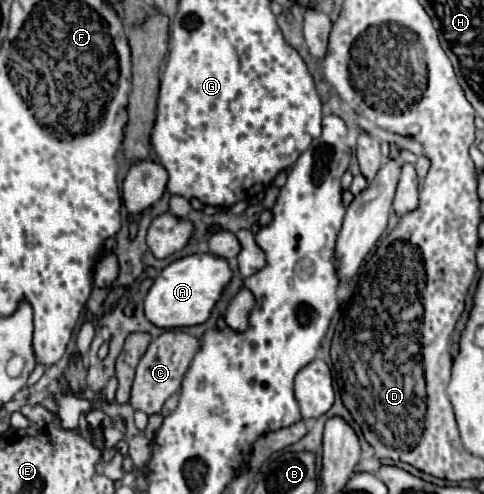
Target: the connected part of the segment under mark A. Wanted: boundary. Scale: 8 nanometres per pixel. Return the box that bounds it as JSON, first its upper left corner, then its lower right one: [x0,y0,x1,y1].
[145,252,233,328]

